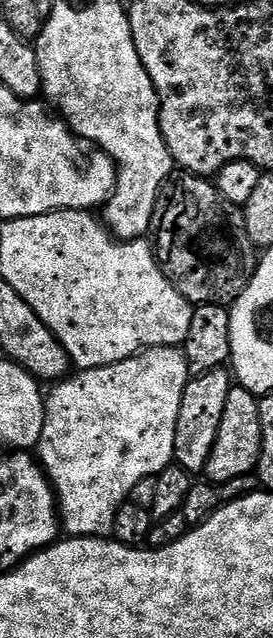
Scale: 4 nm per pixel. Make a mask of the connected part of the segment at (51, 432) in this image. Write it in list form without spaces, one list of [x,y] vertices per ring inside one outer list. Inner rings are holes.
[[[147,347],[137,355],[132,355],[131,358],[119,361],[115,365],[103,365],[90,371],[78,370],[76,374],[54,382],[50,386],[53,387],[50,391],[48,388],[45,395],[43,433],[35,448],[35,455],[40,462],[41,468],[45,470],[46,477],[49,478],[54,495],[57,496],[60,530],[66,536],[79,539],[105,537],[112,532],[115,513],[119,513],[121,504],[128,500],[131,489],[135,489],[135,485],[139,485],[139,481],[156,477],[160,471],[167,469],[174,462],[175,425],[179,425],[179,405],[183,405],[183,393],[191,376],[187,365],[187,357],[181,347]]]

